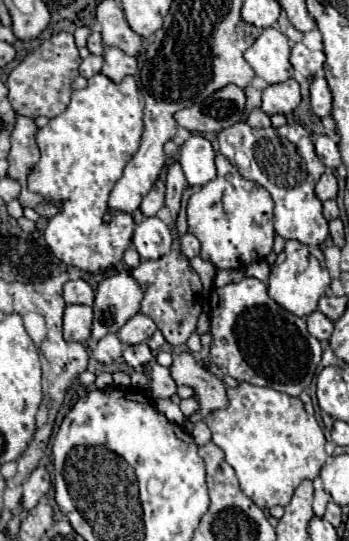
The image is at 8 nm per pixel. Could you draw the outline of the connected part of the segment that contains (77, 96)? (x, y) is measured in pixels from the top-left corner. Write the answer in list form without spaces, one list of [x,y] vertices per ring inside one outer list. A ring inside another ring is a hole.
[[[96,74],[88,80],[88,86],[84,90],[72,92],[72,100],[68,108],[52,118],[44,128],[38,130],[36,142],[42,152],[36,168],[30,172],[28,188],[32,192],[42,194],[46,200],[56,200],[62,202],[62,210],[58,216],[48,220],[44,238],[46,244],[50,246],[52,254],[60,258],[62,262],[76,266],[80,270],[98,274],[104,272],[112,266],[116,266],[122,260],[122,252],[130,248],[132,244],[132,228],[134,220],[130,214],[124,212],[112,212],[112,222],[104,224],[102,216],[108,210],[108,194],[114,188],[116,180],[122,176],[122,170],[126,162],[132,158],[132,154],[138,150],[140,136],[142,136],[142,110],[144,106],[140,104],[138,96],[138,84],[134,76],[126,76],[122,82],[112,82],[104,74]]]

